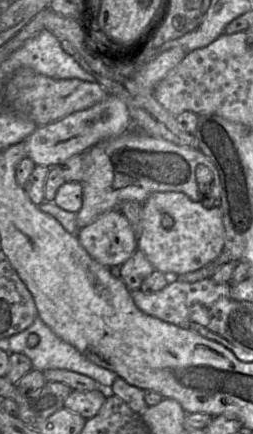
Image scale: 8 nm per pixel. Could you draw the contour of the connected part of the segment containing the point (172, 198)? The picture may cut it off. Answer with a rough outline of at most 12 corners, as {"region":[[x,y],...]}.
{"region":[[181,192],[142,203],[137,250],[169,277],[224,251],[220,206]]}

